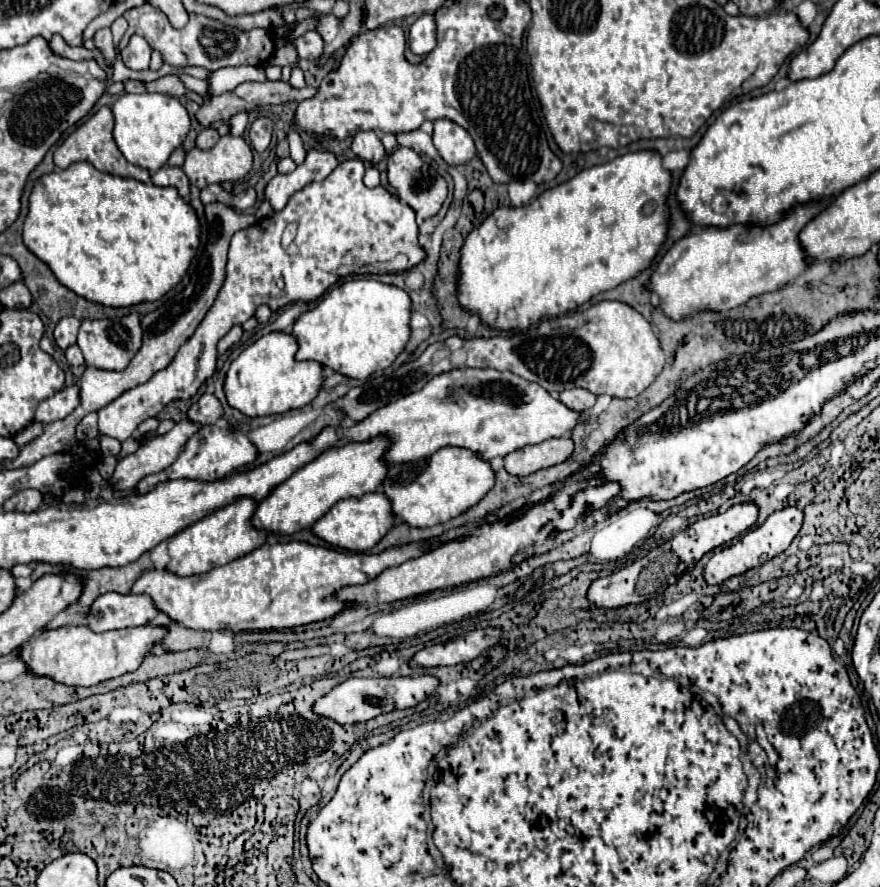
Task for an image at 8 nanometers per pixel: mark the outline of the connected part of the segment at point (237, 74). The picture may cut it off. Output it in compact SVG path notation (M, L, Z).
M225 67L211 71L207 77L207 91L209 95L221 95L225 91L231 91L239 83L245 81L261 81L261 67Z

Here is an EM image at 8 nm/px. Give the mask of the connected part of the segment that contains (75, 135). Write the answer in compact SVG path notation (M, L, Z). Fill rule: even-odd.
M101 107L93 117L89 117L81 127L77 127L53 153L55 165L59 169L67 169L71 163L75 161L89 161L93 167L97 167L99 171L111 173L111 175L119 175L119 177L131 177L143 183L149 183L149 171L141 169L133 163L129 163L117 149L117 157L115 157L115 141L113 141L113 113L109 107Z

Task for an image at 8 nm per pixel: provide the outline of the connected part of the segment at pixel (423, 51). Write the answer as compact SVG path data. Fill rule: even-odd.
M421 15L409 29L409 49L415 55L427 55L435 49L437 37L435 37L435 19L433 15Z

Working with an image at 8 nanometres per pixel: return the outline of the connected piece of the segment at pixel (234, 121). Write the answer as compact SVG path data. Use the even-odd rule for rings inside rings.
M235 113L231 119L229 119L229 131L231 135L243 135L245 127L247 127L247 113Z

